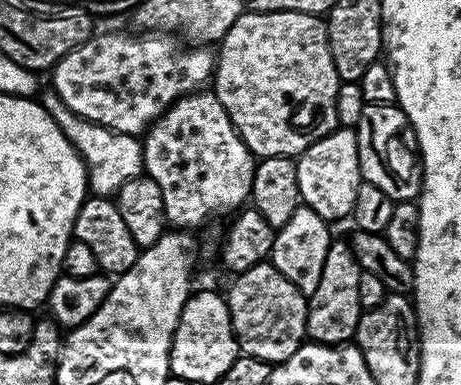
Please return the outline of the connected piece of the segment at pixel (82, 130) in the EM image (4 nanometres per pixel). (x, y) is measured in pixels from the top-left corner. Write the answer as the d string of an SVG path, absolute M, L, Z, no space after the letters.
M47 92L42 97L41 103L47 112L55 118L55 122L63 130L64 136L72 142L77 152L85 160L85 169L89 175L89 192L92 195L116 197L117 192L125 182L131 182L135 177L142 175L145 163L141 150L142 141L138 137L112 132L110 128L104 128L97 123L91 123L90 120L75 115L52 92Z

